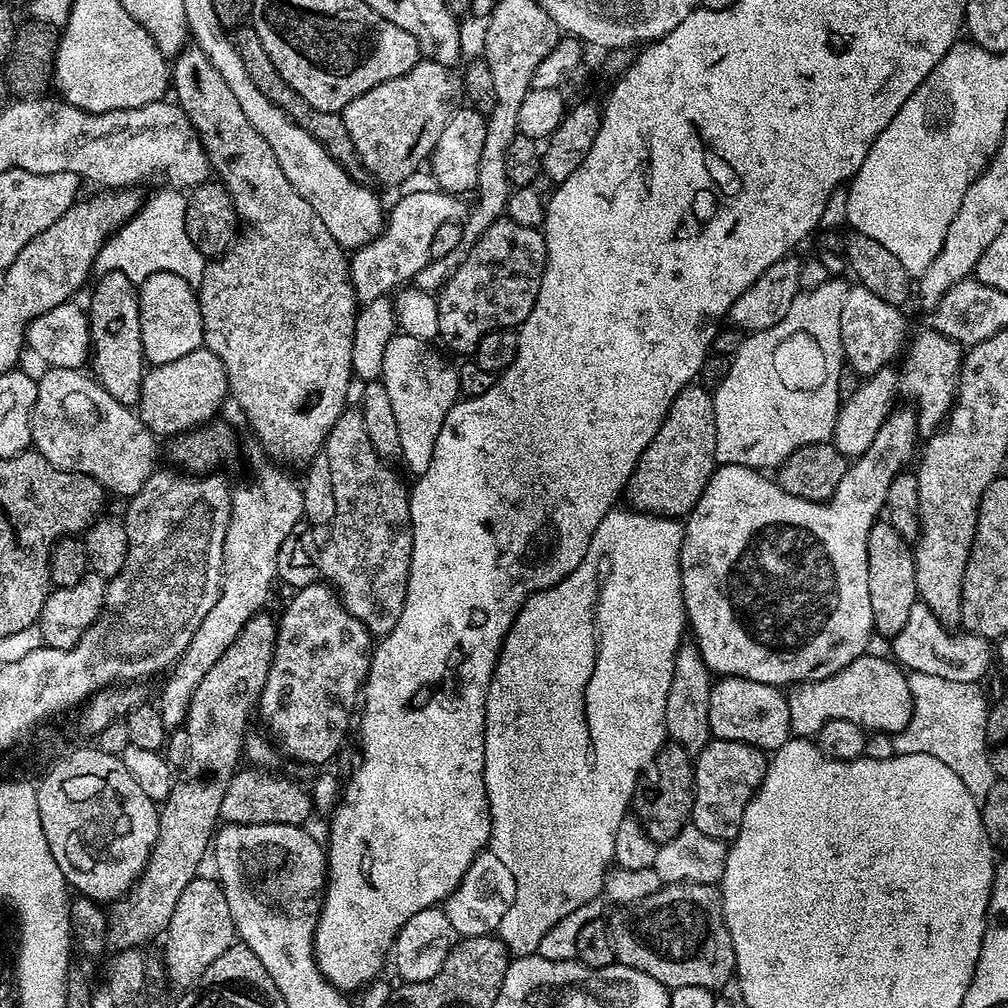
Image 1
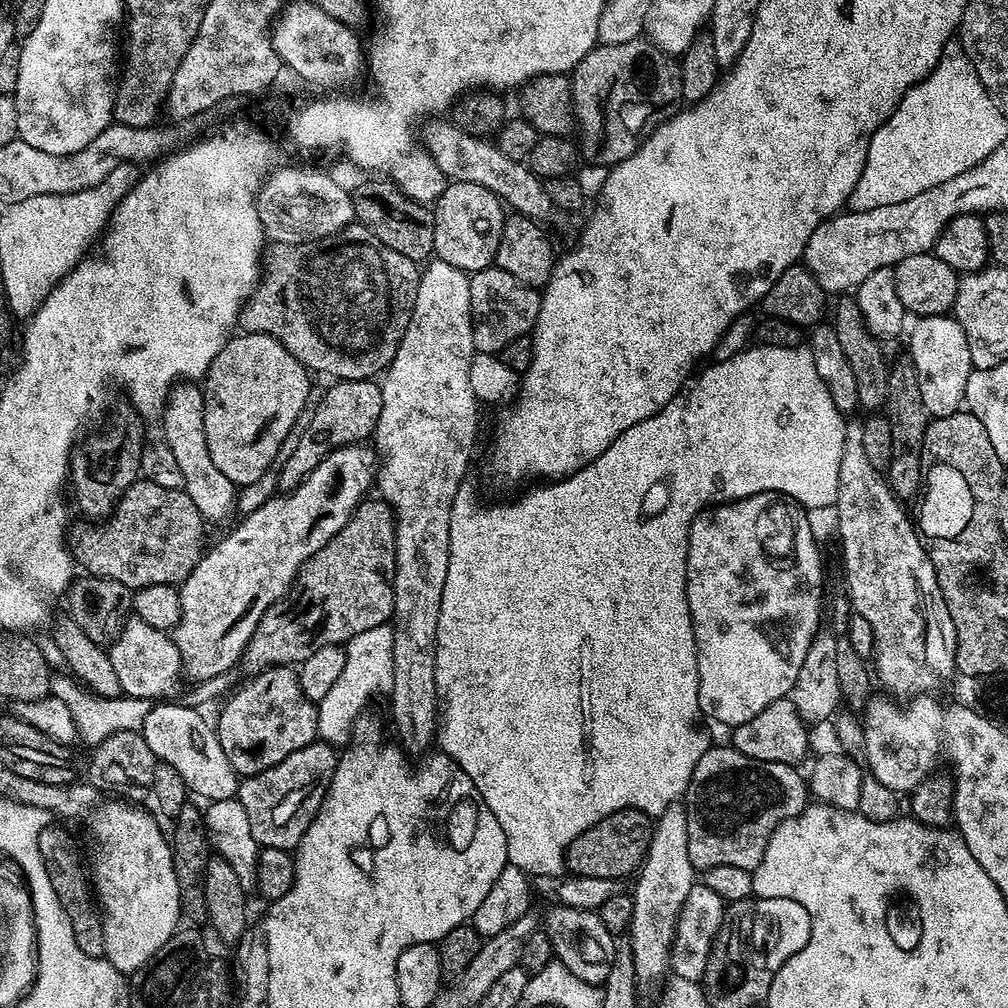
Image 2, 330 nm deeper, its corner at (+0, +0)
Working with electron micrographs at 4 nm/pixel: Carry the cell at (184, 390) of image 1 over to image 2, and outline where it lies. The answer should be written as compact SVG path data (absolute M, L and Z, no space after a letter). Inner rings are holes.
M261 332L233 335L214 358L202 381L206 446L210 446L214 466L232 484L253 484L269 475L268 467L277 463L293 435L292 427L301 423L309 407L312 384L308 379L310 373L304 364L282 342Z

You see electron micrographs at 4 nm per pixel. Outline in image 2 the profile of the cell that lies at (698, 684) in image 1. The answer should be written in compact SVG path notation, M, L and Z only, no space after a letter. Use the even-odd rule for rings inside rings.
M683 803L671 804L662 815L655 817L650 846L635 880L636 889L630 892L632 917L626 929L626 942L632 951L637 985L659 985L670 972L672 939L682 902L686 902L686 894L690 894L692 885L698 880L697 869L693 868L688 853Z

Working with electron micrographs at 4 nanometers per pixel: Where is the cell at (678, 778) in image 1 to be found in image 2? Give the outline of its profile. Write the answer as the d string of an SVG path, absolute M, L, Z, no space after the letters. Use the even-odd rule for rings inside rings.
M625 808L622 812L610 814L570 842L564 852L565 869L576 878L602 878L620 882L623 876L631 877L644 863L653 827L653 821L635 808Z

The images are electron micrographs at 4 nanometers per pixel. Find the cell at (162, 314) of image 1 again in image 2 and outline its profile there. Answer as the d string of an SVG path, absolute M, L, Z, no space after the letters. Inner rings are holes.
M192 382L173 387L172 391L168 393L168 403L164 405L162 423L164 423L163 443L167 444L168 449L174 453L174 458L182 470L184 492L190 498L190 502L194 502L194 506L198 506L200 515L204 517L205 521L212 522L212 520L226 519L232 511L235 513L238 508L237 485L232 484L230 478L226 478L226 474L222 474L222 470L218 470L218 466L214 466L214 458L210 458L210 446L206 446L203 391Z

